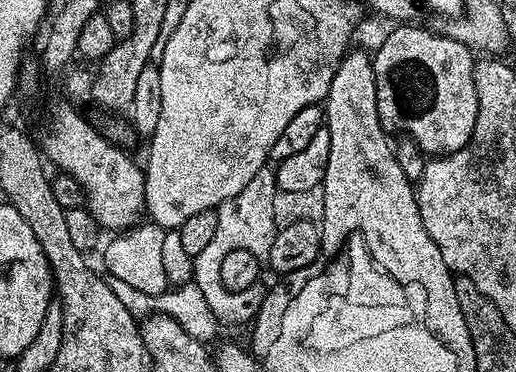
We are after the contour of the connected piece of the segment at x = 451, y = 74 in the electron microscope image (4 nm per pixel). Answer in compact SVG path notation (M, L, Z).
M399 24L396 25L395 31L389 40L382 44L381 48L373 54L375 64L375 83L377 84L377 112L384 130L394 132L394 130L403 130L406 137L412 138L413 141L427 156L446 156L457 152L473 136L473 128L477 124L477 112L479 111L479 101L477 100L477 88L475 87L475 63L476 55L470 46L461 44L457 40L447 37L446 33L439 32L434 34L431 30L422 30L419 24Z

